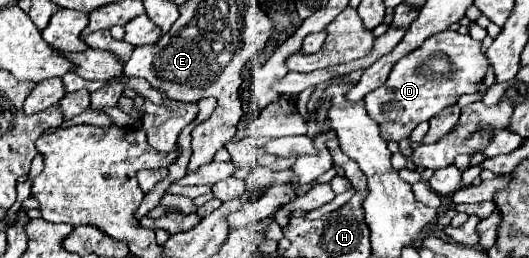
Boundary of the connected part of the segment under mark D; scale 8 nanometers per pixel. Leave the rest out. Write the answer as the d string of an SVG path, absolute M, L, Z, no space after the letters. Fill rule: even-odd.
M441 31L437 35L431 35L419 49L405 55L393 69L389 79L383 87L371 91L365 97L365 109L371 119L375 119L381 127L381 137L385 141L401 141L409 137L409 133L423 121L429 121L445 107L451 107L457 103L457 99L465 93L477 93L477 83L483 81L485 73L489 69L489 61L481 49L481 41L475 41L471 35L461 35L457 31ZM445 55L451 62L453 75L449 77L429 77L421 71L421 67L427 67L427 61L431 57Z

